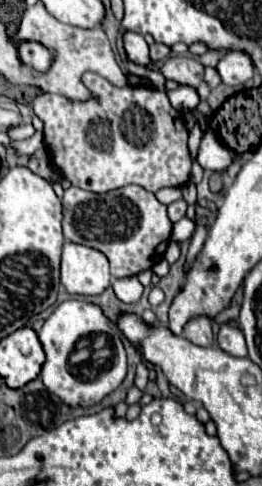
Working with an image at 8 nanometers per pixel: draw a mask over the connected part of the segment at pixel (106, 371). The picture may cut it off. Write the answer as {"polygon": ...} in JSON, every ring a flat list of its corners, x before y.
{"polygon":[[78,299,62,301,44,321,38,339,46,353,46,363,40,373,42,381,70,407,90,407,100,403,126,377,126,349,122,333,94,303]]}

